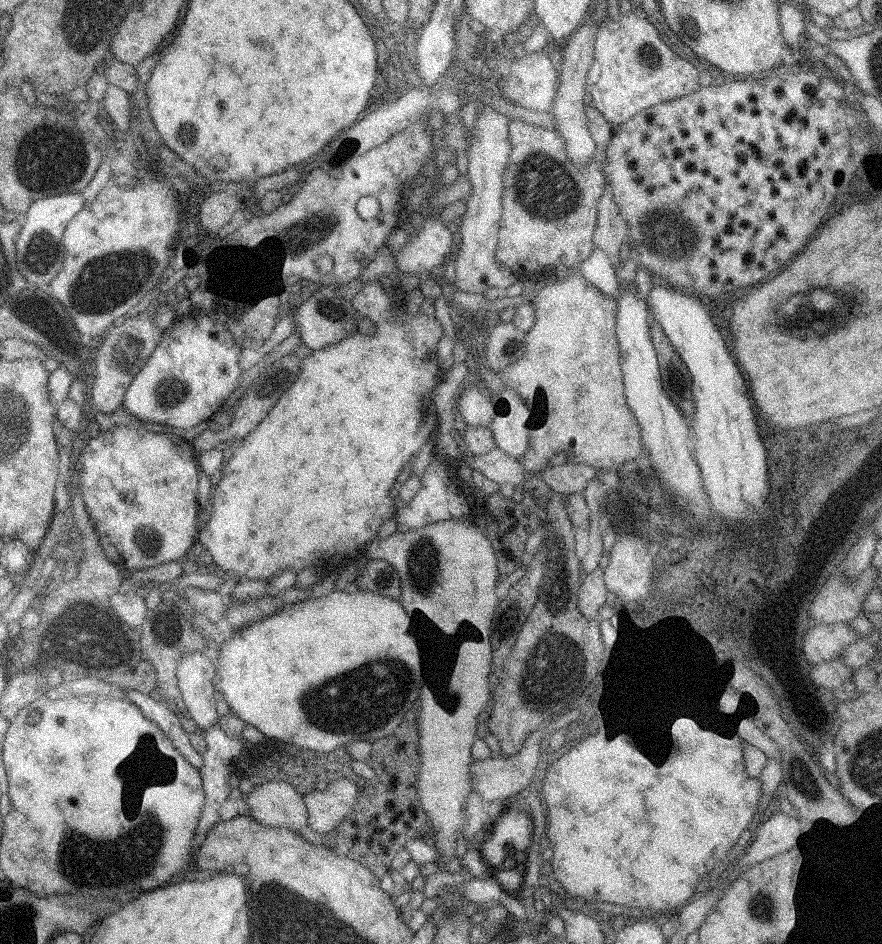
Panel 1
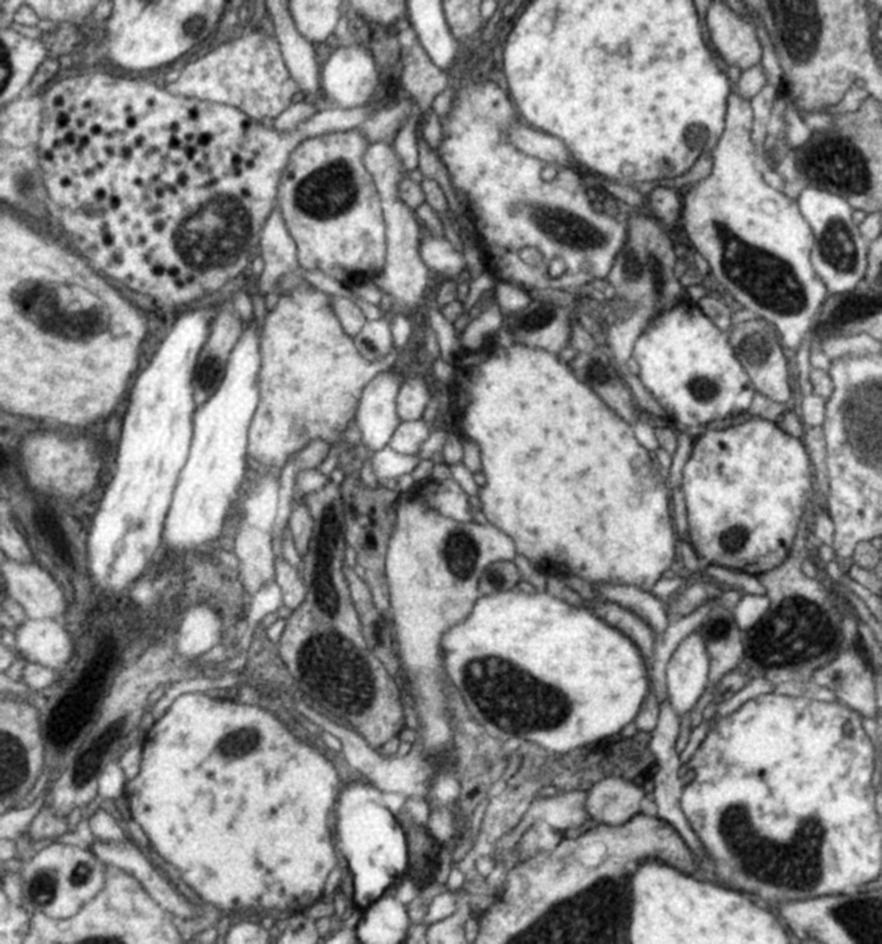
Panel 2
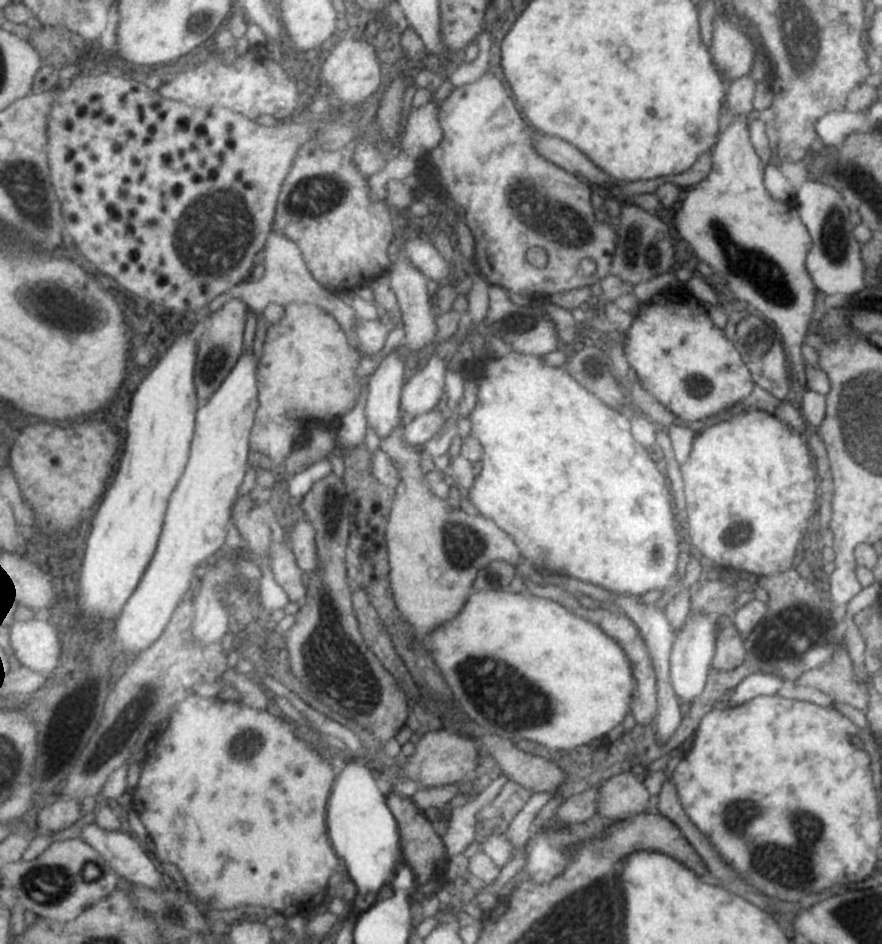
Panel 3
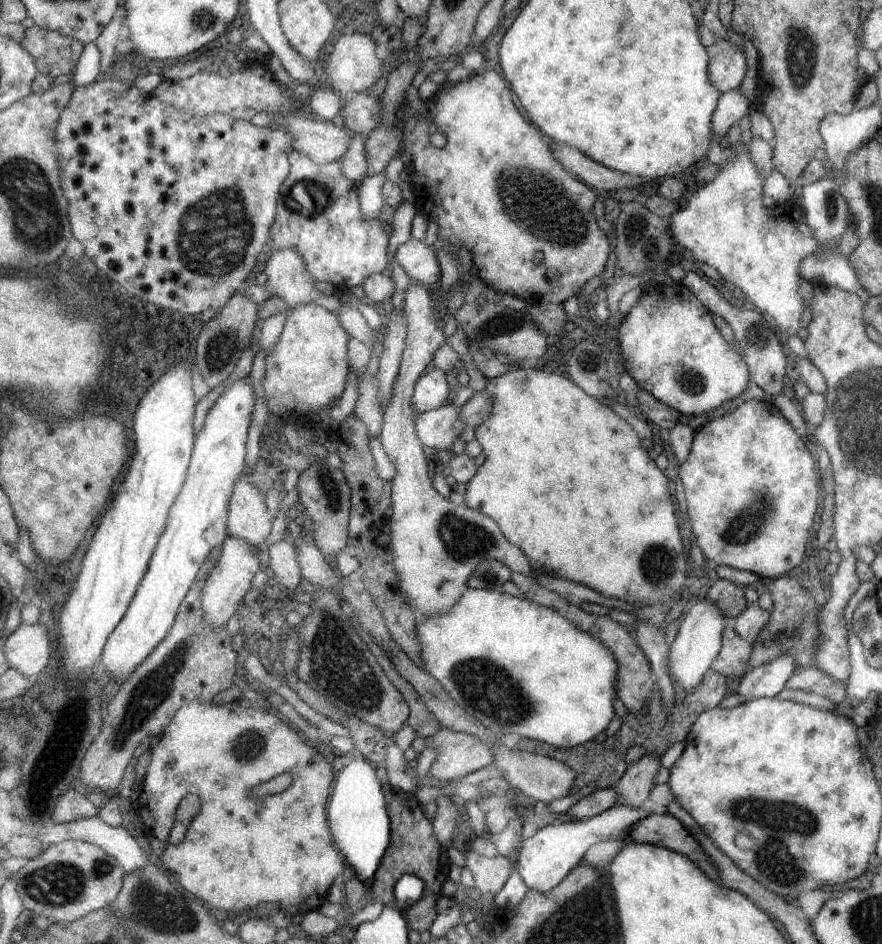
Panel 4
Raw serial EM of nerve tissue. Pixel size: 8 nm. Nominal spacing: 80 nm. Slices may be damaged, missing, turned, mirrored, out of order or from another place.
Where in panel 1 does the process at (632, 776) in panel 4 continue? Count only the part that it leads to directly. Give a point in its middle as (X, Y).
(276, 803)

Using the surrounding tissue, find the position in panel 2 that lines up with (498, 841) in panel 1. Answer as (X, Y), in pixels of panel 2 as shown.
(383, 841)

